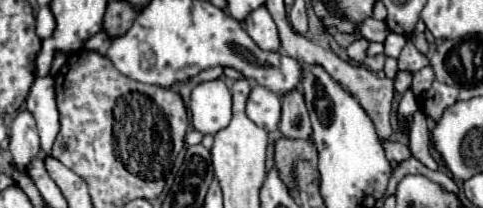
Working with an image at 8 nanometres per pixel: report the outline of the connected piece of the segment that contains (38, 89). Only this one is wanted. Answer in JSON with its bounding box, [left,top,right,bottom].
[25,77,59,153]

